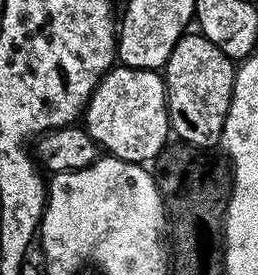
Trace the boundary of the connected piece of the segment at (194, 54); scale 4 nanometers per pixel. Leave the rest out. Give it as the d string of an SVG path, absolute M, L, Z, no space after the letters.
M187 33L172 49L164 68L166 108L170 114L170 130L181 142L199 149L219 146L222 130L234 96L235 60L228 58L201 33Z

